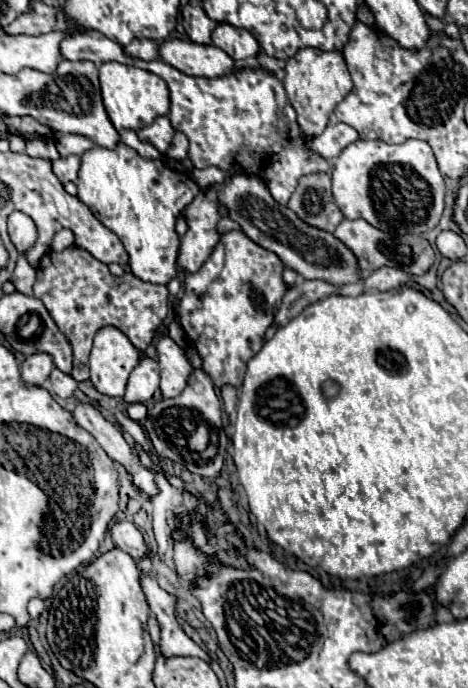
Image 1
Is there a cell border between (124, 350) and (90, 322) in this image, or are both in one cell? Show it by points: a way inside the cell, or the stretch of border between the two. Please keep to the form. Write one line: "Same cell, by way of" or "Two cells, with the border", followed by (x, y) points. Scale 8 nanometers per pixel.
Two cells, with the border (90, 379), (90, 352), (93, 339), (99, 329), (108, 326), (120, 329), (140, 352)

